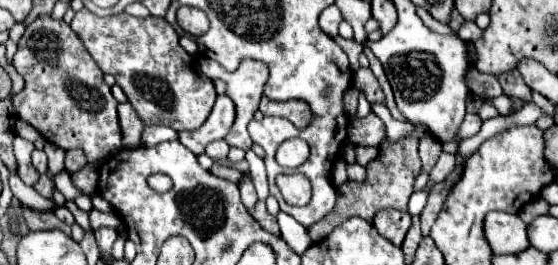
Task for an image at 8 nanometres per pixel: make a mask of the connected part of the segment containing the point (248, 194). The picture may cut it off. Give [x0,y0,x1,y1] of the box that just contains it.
[239,176,257,210]

